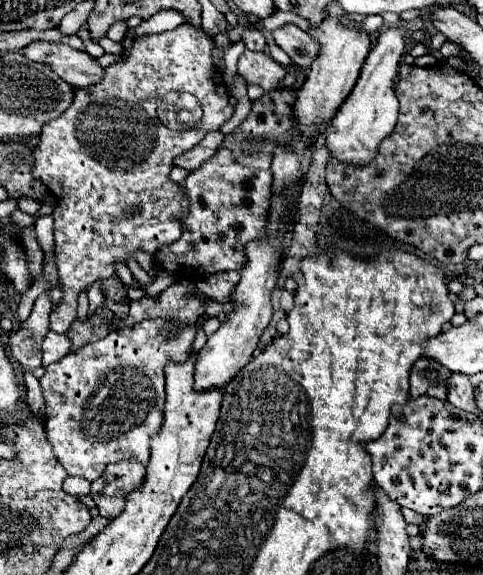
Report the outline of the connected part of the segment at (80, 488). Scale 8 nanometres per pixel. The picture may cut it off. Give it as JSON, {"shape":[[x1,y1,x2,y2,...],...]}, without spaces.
{"shape":[[68,476,63,482,63,490,74,497,82,497,90,493,90,482,77,476]]}

